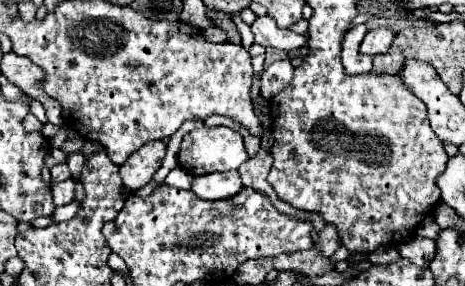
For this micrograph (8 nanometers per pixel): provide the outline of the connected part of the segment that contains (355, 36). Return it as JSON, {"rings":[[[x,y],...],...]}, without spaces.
{"rings":[[[359,24],[359,26],[351,28],[343,40],[341,60],[343,60],[347,74],[363,74],[363,72],[371,72],[371,68],[373,68],[373,56],[359,52],[359,44],[365,34],[367,34],[365,24]]]}

